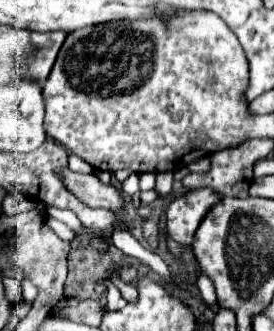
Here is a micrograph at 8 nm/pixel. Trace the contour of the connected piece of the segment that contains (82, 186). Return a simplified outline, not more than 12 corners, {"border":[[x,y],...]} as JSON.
{"border":[[61,168],[67,190],[87,206],[123,208],[121,192],[95,174]]}

